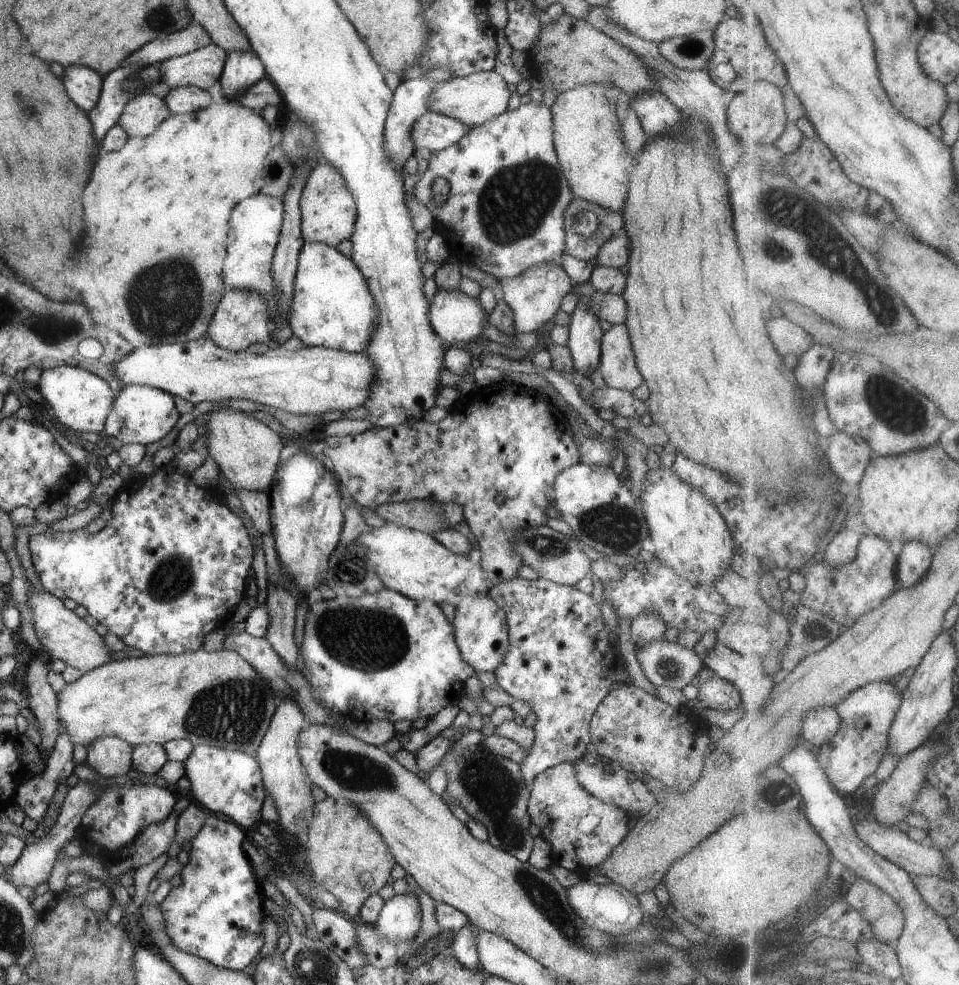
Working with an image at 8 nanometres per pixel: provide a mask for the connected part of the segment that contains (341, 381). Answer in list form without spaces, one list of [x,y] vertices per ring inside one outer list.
[[[208,332],[199,339],[183,343],[144,345],[135,348],[129,355],[113,364],[115,377],[126,385],[148,385],[181,396],[190,404],[200,402],[220,402],[230,398],[246,398],[271,408],[295,415],[323,415],[328,411],[348,412],[352,408],[364,406],[369,397],[375,366],[366,351],[348,352],[327,346],[302,347],[287,351],[283,346],[270,345],[262,353],[250,350],[234,352],[218,346]]]

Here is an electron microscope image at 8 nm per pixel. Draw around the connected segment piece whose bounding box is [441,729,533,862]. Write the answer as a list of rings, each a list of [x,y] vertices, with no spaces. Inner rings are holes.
[[[463,730],[454,738],[452,746],[442,757],[448,792],[471,819],[488,830],[488,842],[496,848],[513,854],[520,862],[526,862],[532,854],[533,839],[527,836],[533,822],[528,814],[530,783],[523,781],[521,765],[481,748],[485,736],[480,731]]]

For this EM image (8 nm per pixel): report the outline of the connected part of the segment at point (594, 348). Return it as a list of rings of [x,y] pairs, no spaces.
[[[589,282],[574,285],[572,289],[579,294],[579,303],[567,326],[569,337],[566,346],[570,350],[574,370],[590,376],[592,372],[599,370],[601,338],[604,334],[599,319],[589,310],[589,298],[596,290]]]

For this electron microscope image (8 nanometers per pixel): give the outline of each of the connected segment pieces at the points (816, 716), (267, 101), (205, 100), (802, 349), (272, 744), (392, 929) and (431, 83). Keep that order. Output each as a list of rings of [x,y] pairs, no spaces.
[[[819,706],[811,710],[804,725],[804,738],[811,745],[823,748],[831,743],[844,724],[842,715],[837,707]]]
[[[266,76],[235,98],[243,107],[248,107],[259,115],[266,106],[280,106],[284,103],[280,91]]]
[[[195,86],[170,89],[163,99],[170,112],[179,115],[198,112],[210,106],[213,101],[211,91]]]
[[[774,310],[774,316],[776,318],[770,322],[770,334],[784,357],[791,354],[803,357],[816,344],[806,328],[792,322],[783,313],[778,316],[778,311]]]
[[[291,699],[280,701],[272,715],[268,730],[260,746],[253,754],[260,765],[263,785],[274,799],[279,820],[277,827],[282,827],[294,841],[301,841],[313,817],[314,798],[310,790],[310,781],[298,752],[298,735],[308,726],[300,707]]]
[[[411,888],[408,894],[395,895],[386,901],[373,925],[386,941],[397,943],[413,939],[420,930],[420,922],[420,904]]]
[[[424,78],[410,79],[401,82],[393,90],[391,107],[385,122],[385,149],[390,159],[393,159],[395,166],[400,170],[400,174],[406,178],[402,168],[405,162],[414,155],[416,148],[411,139],[411,128],[420,115],[428,111],[427,102],[432,91],[438,83],[435,80]]]

